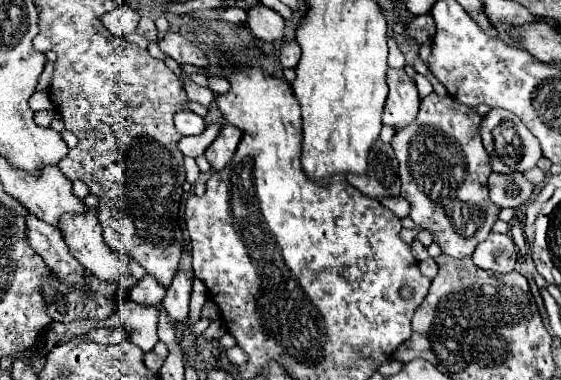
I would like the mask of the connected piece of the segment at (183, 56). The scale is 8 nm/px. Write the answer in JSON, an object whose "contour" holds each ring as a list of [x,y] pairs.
{"contour":[[[167,31],[161,39],[159,39],[159,49],[169,55],[171,59],[175,59],[179,65],[183,63],[191,63],[191,65],[199,65],[199,67],[207,67],[209,65],[209,57],[205,55],[205,51],[201,49],[201,45],[191,43],[189,39],[185,39],[181,33],[173,33]]]}

